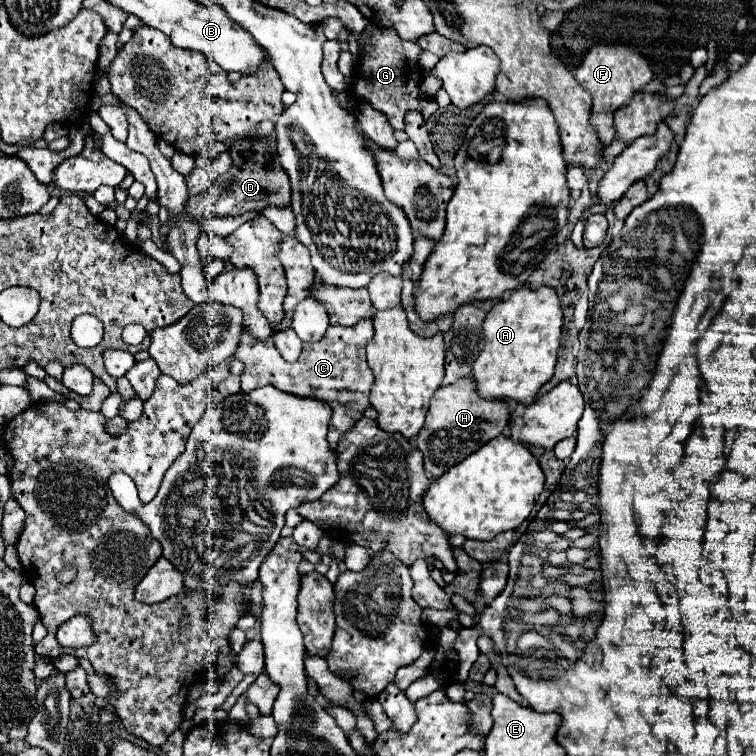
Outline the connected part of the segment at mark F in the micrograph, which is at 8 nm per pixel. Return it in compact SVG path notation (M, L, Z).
M597 45L593 47L583 63L577 67L575 71L575 79L591 93L593 97L593 111L589 117L589 123L595 127L599 141L603 143L603 147L607 147L613 137L615 137L615 129L613 129L613 113L627 105L629 99L633 99L633 95L637 91L641 91L651 79L653 79L653 71L649 69L647 61L631 47L615 47L615 45Z

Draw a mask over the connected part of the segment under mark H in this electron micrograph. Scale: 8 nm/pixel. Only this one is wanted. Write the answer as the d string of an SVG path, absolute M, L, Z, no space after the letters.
M463 377L435 391L425 425L415 437L415 445L425 457L425 471L429 473L429 477L437 479L447 469L461 463L465 457L483 447L487 441L499 437L507 425L509 403L503 403L503 399L483 399L479 391L475 391L475 381L471 377Z

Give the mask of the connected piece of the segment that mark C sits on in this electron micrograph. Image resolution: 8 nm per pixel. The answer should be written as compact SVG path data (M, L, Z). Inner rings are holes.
M371 319L361 321L355 327L329 327L325 337L317 343L305 345L303 353L295 363L287 363L273 345L273 337L255 339L251 333L243 333L235 357L245 365L241 373L241 391L253 391L263 385L271 385L291 395L313 397L327 403L333 409L333 423L329 431L329 447L337 455L339 437L347 433L361 417L363 411L371 407L369 393L373 387L373 373L365 361L365 347L373 339L373 323ZM357 367L357 385L353 381L353 373Z

